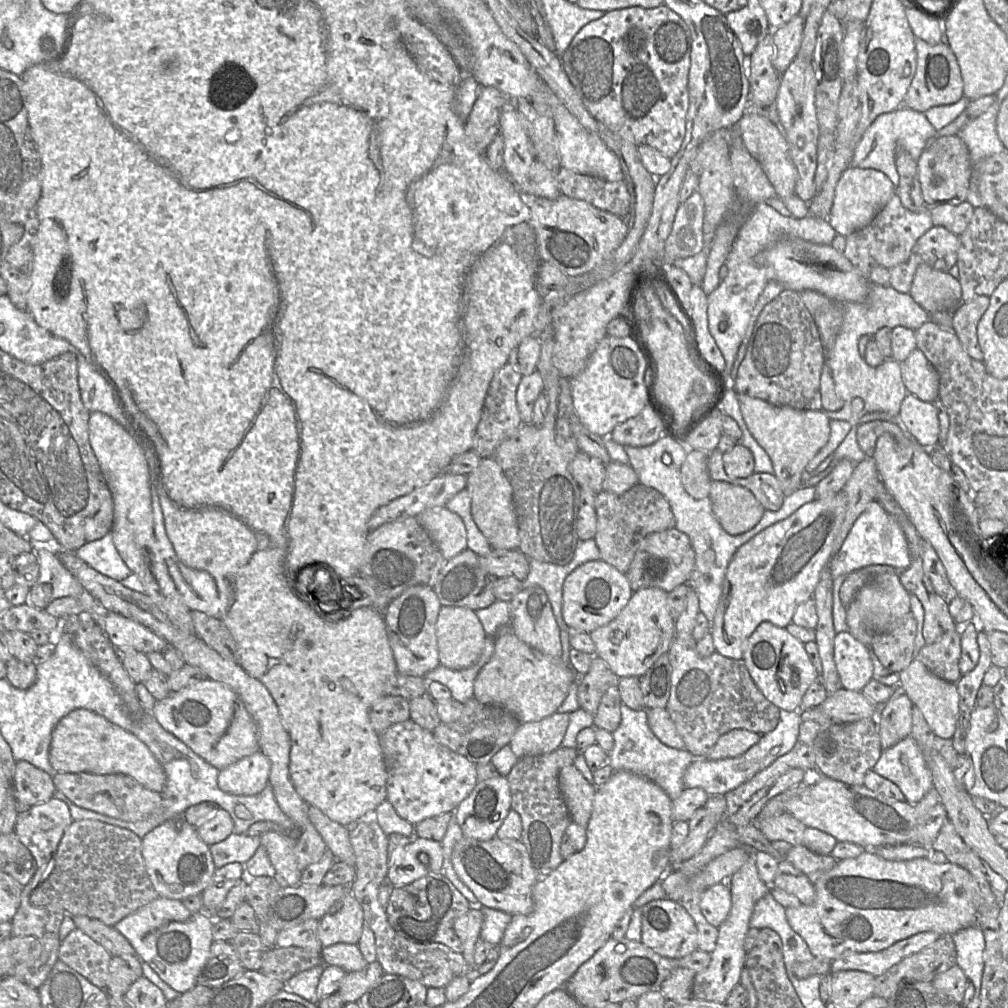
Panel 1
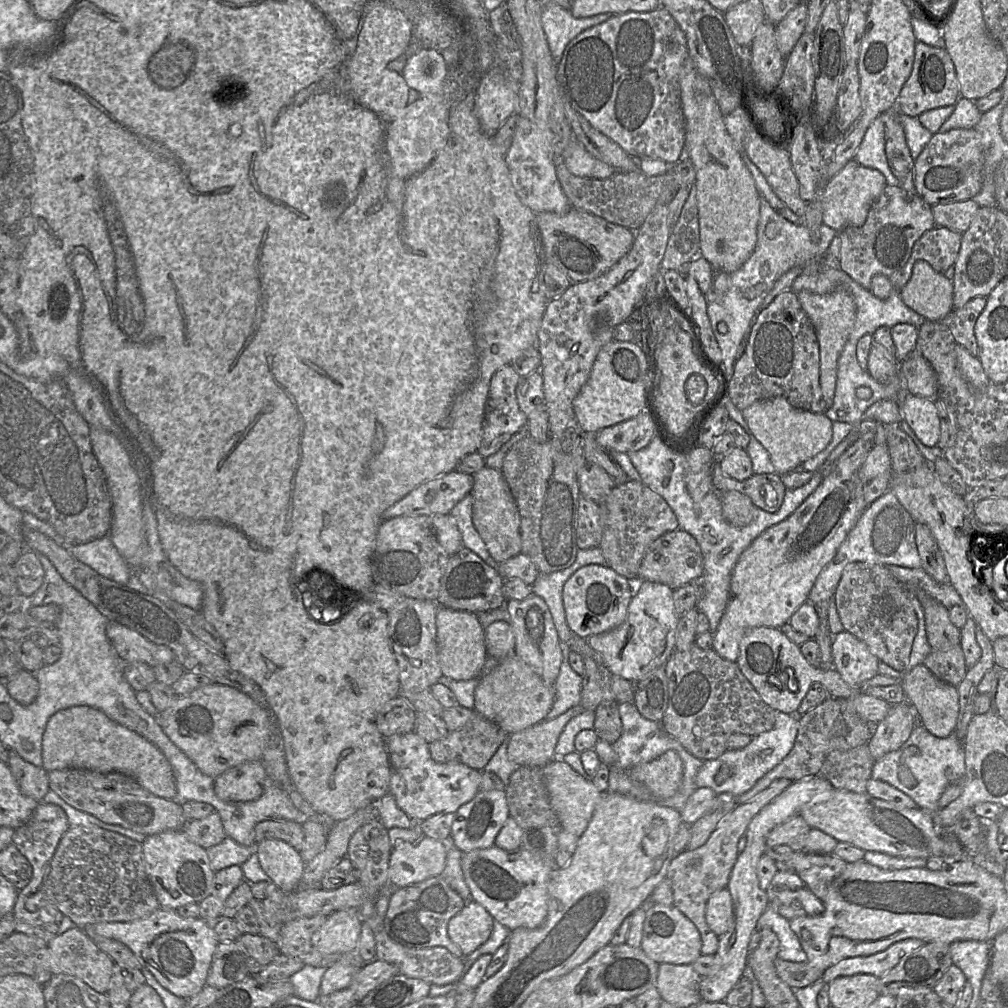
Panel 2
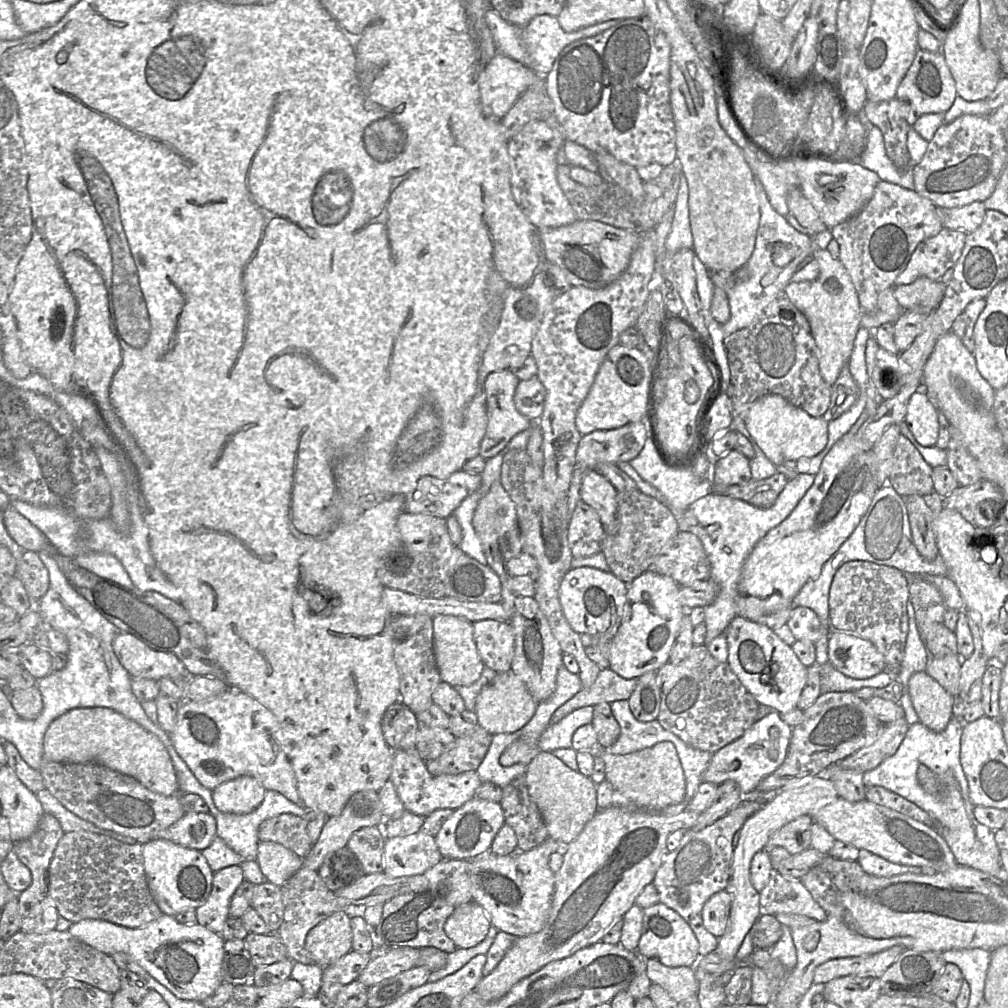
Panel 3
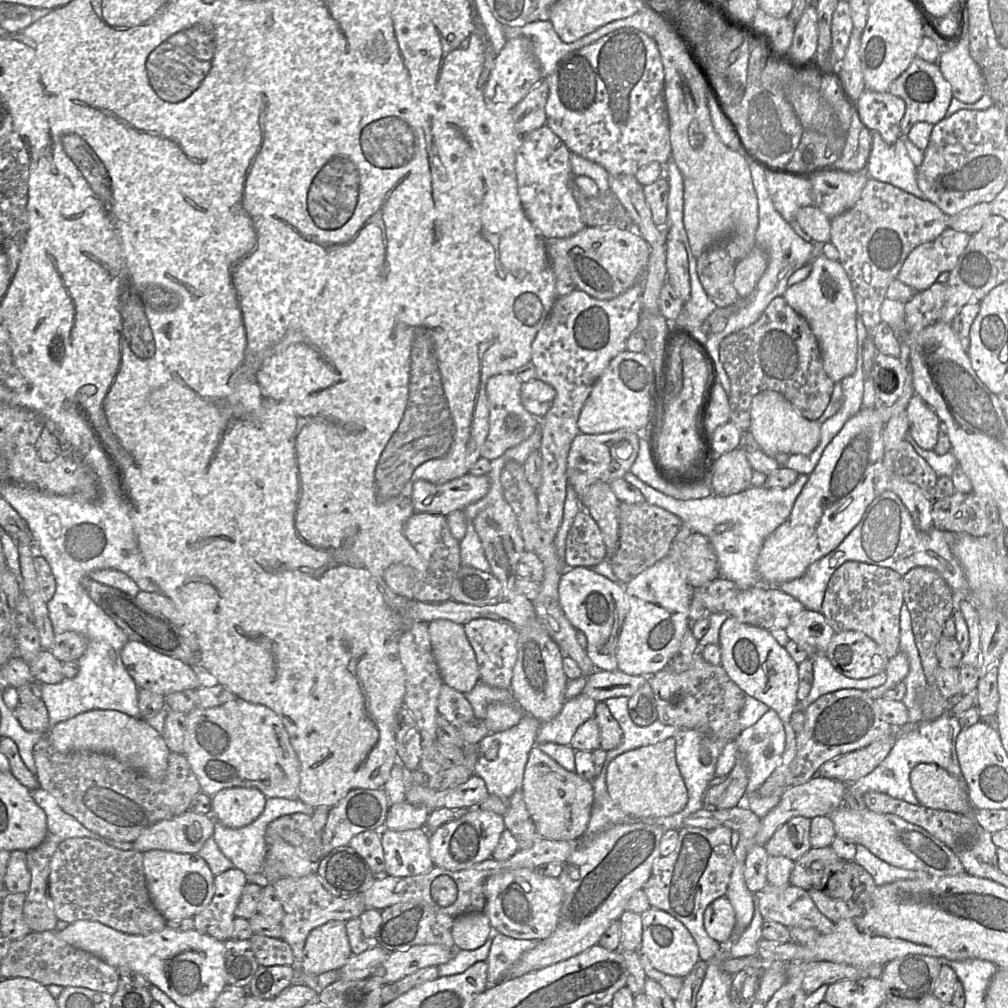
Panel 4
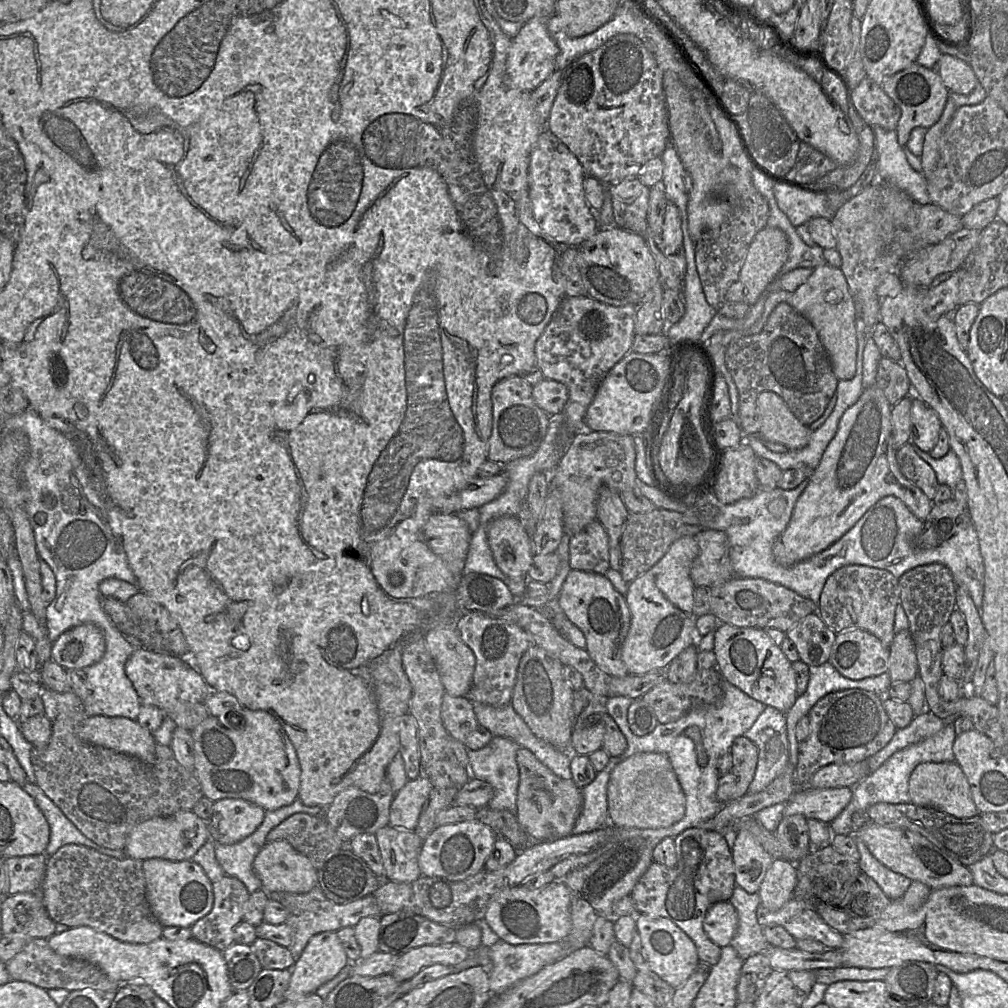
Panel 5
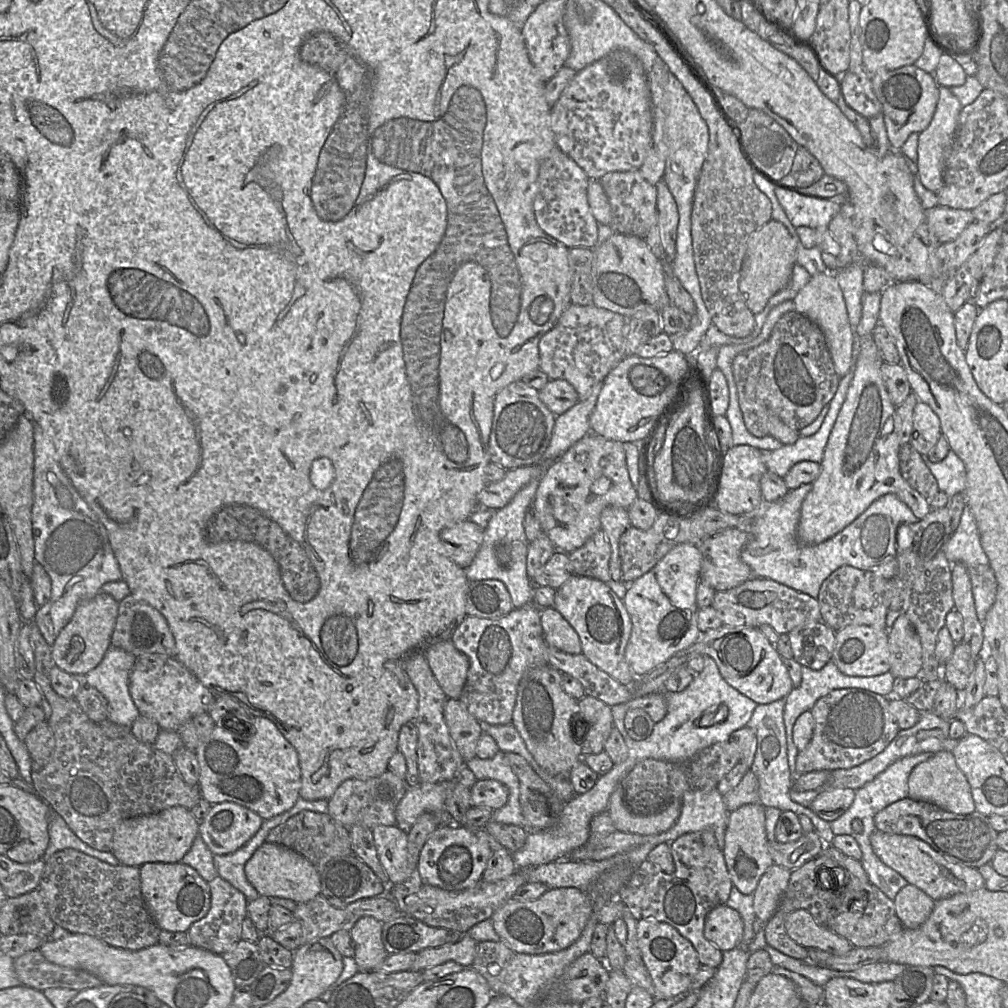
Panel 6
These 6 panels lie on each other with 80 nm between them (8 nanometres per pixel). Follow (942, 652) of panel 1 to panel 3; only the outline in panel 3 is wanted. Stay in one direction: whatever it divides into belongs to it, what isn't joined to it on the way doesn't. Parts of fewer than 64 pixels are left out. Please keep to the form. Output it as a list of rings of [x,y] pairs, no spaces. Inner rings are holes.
[[[959,654],[930,657],[926,672],[949,694],[956,695],[959,688],[962,661]]]

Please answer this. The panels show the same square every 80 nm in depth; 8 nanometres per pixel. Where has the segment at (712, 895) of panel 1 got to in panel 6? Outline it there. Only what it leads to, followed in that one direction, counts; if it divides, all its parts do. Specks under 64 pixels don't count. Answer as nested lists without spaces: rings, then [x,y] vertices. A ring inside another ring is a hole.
[[[726,904],[715,907],[705,918],[704,936],[722,952],[742,946],[743,931],[741,915]]]

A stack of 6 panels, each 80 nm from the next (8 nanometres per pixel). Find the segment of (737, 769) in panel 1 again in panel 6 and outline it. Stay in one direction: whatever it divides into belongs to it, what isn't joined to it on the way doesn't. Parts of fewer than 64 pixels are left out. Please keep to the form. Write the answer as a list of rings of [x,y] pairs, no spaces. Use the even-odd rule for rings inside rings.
[[[785,699],[769,704],[758,704],[748,722],[757,736],[757,750],[751,770],[758,780],[759,797],[763,807],[775,807],[784,811],[792,811],[797,815],[807,816],[813,823],[815,831],[819,834],[825,845],[832,845],[833,833],[830,823],[819,818],[809,807],[794,802],[790,797],[794,777],[789,769],[786,730],[783,720]]]

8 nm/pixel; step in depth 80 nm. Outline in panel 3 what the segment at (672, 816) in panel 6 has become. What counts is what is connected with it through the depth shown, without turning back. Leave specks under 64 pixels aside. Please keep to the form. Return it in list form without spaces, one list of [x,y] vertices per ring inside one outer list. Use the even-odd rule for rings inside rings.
[[[660,742],[650,748],[626,755],[614,755],[602,748],[598,749],[598,753],[605,762],[605,780],[639,806],[648,807],[644,810],[663,809],[685,800],[685,776],[673,743]]]

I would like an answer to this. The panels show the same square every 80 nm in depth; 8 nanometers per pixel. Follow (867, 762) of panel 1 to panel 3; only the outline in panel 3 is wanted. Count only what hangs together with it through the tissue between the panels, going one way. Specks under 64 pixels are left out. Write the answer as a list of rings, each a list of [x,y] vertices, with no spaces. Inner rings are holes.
[[[833,764],[823,775],[833,783],[839,797],[849,802],[858,802],[865,799],[867,788],[863,783],[863,774],[857,770],[844,769],[838,764]]]

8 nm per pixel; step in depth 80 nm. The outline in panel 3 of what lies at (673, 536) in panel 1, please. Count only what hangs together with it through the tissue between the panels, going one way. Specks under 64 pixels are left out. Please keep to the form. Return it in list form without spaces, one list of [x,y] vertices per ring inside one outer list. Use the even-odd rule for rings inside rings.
[[[686,531],[668,542],[648,570],[672,578],[680,587],[710,578],[710,562],[701,540]]]

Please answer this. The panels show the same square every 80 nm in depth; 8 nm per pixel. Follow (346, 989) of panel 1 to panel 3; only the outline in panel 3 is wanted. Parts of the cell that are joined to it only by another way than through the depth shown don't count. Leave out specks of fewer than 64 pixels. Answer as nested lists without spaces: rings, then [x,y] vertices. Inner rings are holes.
[[[406,946],[391,949],[385,953],[375,953],[357,980],[370,988],[383,980],[407,971],[417,965],[420,950]]]

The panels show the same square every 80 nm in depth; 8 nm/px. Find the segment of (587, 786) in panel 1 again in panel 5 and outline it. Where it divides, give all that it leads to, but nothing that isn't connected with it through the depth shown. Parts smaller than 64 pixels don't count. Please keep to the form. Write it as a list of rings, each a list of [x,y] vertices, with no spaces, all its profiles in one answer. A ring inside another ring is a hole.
[[[520,748],[516,753],[516,761],[520,776],[516,817],[521,828],[535,841],[571,835],[583,806],[581,788],[572,779],[562,779],[554,774],[528,749]]]

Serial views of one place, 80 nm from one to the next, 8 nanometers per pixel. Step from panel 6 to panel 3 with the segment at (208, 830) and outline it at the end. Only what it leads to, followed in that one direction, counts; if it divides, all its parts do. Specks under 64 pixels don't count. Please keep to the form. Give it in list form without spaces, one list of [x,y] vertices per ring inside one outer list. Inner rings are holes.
[[[239,776],[212,790],[215,806],[223,813],[248,814],[263,801],[266,789],[254,777]]]

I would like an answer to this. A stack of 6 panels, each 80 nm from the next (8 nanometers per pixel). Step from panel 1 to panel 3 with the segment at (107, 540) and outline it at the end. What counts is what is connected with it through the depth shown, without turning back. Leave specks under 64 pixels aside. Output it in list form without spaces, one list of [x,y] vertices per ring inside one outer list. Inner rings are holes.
[[[89,553],[79,555],[73,559],[81,567],[101,578],[113,581],[127,588],[136,588],[121,562],[111,554]]]

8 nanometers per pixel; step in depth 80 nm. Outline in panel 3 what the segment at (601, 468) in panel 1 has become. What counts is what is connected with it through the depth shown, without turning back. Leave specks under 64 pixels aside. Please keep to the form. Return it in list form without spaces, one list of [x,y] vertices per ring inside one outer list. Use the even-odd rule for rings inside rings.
[[[588,469],[582,479],[581,500],[599,515],[605,535],[615,533],[617,491],[596,469]]]

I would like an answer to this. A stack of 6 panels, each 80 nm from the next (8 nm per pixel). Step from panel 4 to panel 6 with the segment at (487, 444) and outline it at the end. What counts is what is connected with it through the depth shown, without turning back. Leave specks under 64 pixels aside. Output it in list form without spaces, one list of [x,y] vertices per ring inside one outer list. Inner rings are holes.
[[[521,380],[501,389],[494,399],[489,439],[489,459],[505,470],[538,465],[550,443],[556,416],[545,406],[538,391]]]

